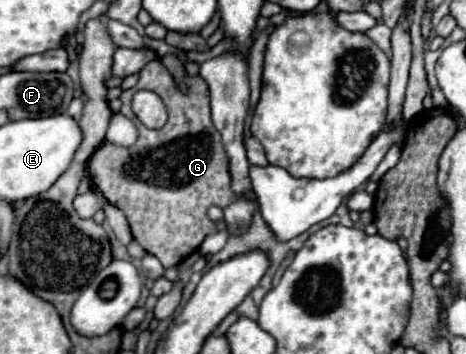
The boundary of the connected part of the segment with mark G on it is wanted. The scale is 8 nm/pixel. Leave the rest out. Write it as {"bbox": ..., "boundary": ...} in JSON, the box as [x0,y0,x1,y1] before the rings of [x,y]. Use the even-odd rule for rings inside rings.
{"bbox":[88,60,236,268],"boundary":[[[152,60],[140,70],[138,84],[124,90],[120,100],[120,114],[134,120],[138,128],[138,142],[130,148],[104,142],[90,156],[88,174],[106,200],[126,214],[134,240],[148,254],[154,254],[164,268],[172,268],[196,252],[208,234],[216,232],[214,222],[206,216],[206,208],[210,204],[230,206],[236,200],[230,162],[224,152],[220,132],[214,128],[210,118],[208,86],[200,76],[188,78],[188,94],[182,94],[176,90],[172,76],[162,62]],[[138,90],[156,92],[164,100],[168,122],[160,130],[146,128],[130,110],[130,100]]]}

